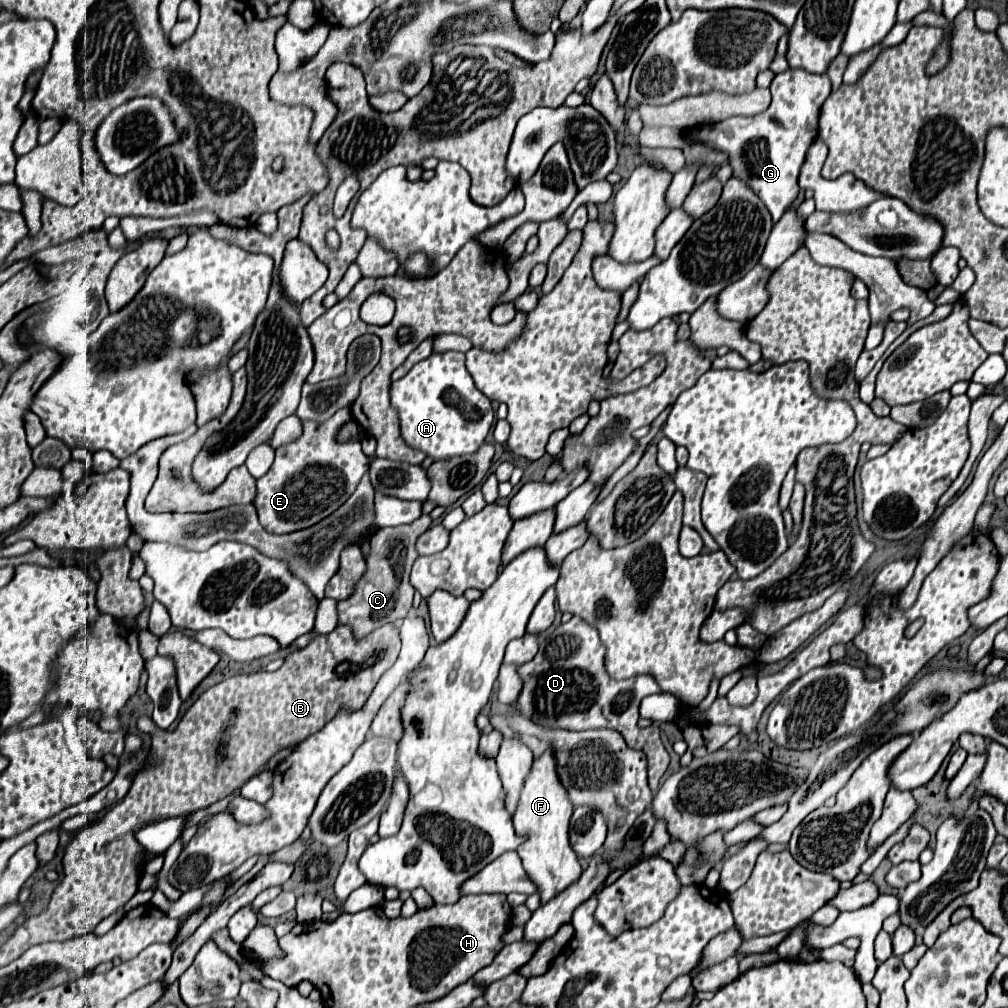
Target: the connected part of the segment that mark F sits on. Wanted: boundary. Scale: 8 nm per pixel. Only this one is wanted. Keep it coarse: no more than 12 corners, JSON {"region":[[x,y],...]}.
{"region":[[554,755],[534,761],[516,851],[542,905],[582,875]]}

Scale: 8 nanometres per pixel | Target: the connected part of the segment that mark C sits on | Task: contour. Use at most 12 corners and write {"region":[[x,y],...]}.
{"region":[[432,519],[370,537],[366,573],[336,603],[356,639],[412,609],[414,543]]}

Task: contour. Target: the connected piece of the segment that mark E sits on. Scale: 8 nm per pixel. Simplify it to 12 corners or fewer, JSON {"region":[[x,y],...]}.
{"region":[[340,409],[276,449],[254,499],[266,531],[312,527],[356,491],[370,461],[338,443]]}

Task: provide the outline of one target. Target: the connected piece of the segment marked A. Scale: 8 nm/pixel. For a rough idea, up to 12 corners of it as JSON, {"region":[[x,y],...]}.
{"region":[[460,351],[392,383],[404,441],[434,461],[478,451],[492,403]]}

